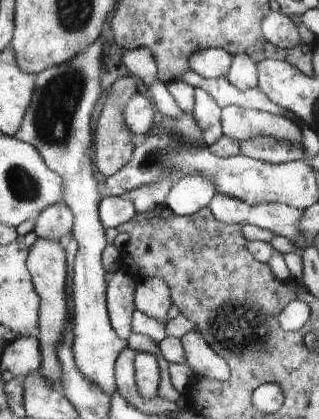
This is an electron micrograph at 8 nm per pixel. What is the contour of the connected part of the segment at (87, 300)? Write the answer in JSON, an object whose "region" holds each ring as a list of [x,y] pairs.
{"region":[[[91,42],[85,49],[79,50],[76,56],[66,62],[51,66],[37,74],[37,90],[33,94],[33,102],[29,106],[22,125],[21,132],[16,138],[33,144],[38,150],[41,158],[51,171],[59,174],[63,180],[63,200],[73,214],[74,222],[70,236],[77,242],[77,251],[73,258],[72,286],[72,332],[73,332],[73,354],[74,365],[78,371],[92,382],[96,383],[101,391],[109,398],[115,390],[115,376],[113,366],[118,354],[126,348],[126,343],[116,336],[111,329],[107,308],[105,305],[105,281],[106,270],[101,264],[101,252],[107,245],[104,228],[98,218],[98,205],[101,201],[96,192],[96,182],[92,178],[90,170],[90,142],[92,142],[92,112],[96,106],[96,100],[102,94],[101,87],[101,42]]]}

